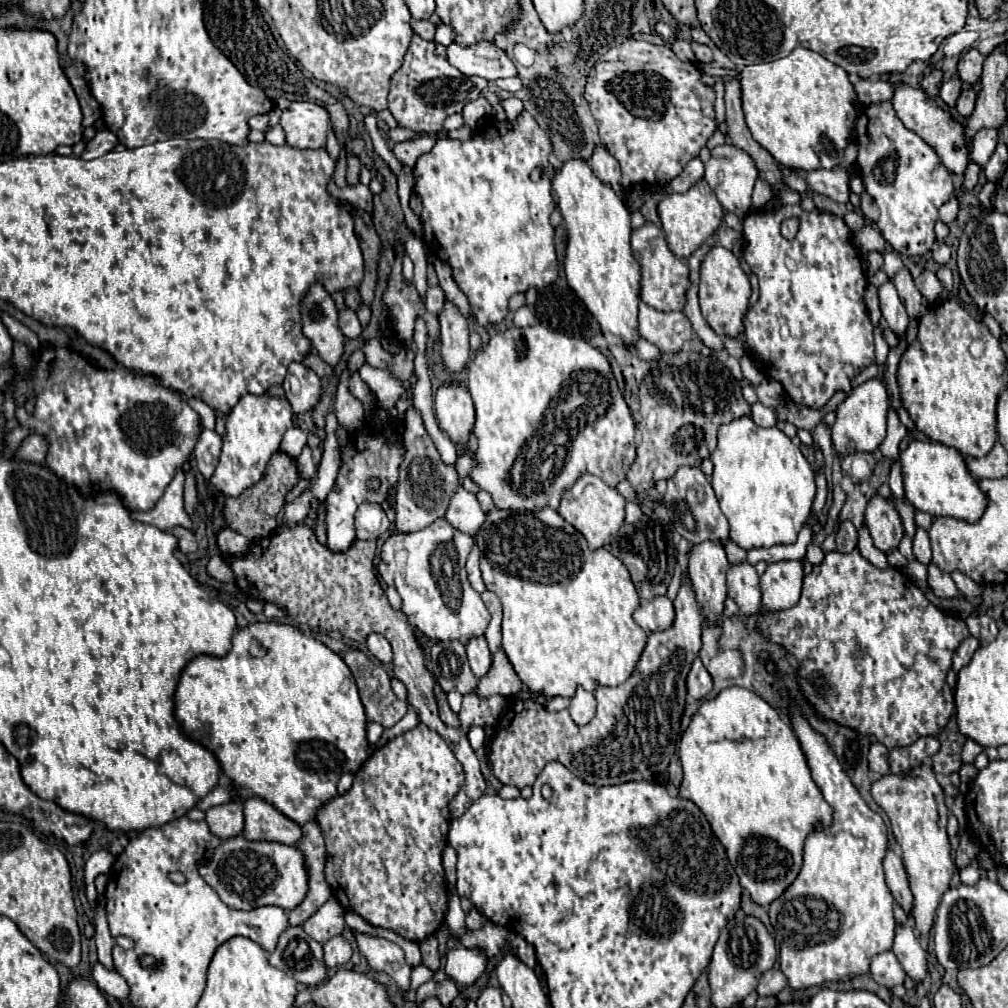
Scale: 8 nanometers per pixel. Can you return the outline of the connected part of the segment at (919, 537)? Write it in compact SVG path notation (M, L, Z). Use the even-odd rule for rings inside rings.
M924 528L916 530L914 536L914 556L918 562L922 562L924 566L928 566L932 562L932 552L930 552L930 540L928 540L928 532Z

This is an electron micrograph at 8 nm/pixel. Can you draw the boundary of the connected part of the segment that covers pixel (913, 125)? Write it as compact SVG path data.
M892 82L892 86L894 86L894 94L892 94L890 102L892 102L898 118L904 122L904 126L910 130L918 130L918 134L922 134L922 138L926 138L926 142L930 142L930 146L934 146L934 150L938 150L942 164L952 174L962 176L966 170L966 164L970 160L964 136L962 136L962 124L952 120L942 108L938 108L938 104L924 90L912 88L904 82Z

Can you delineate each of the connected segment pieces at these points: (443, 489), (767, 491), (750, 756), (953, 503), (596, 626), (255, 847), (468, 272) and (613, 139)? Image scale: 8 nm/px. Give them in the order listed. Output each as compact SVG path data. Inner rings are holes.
M410 408L404 418L402 438L406 444L406 458L402 462L400 482L396 488L396 506L394 506L396 522L394 524L396 524L396 532L410 534L430 526L434 520L444 516L450 496L454 494L454 488L458 484L458 474L452 466L446 466L440 460L440 454L434 448L434 442L430 440L424 428L424 422L414 408Z
M742 416L730 424L720 426L718 430L718 446L712 452L710 460L714 462L712 488L720 502L720 510L730 524L730 540L736 542L744 550L752 548L770 548L776 544L794 544L798 532L806 524L812 502L816 494L814 470L808 460L802 456L800 448L792 444L792 440L780 432L778 428L760 428L750 416Z
M730 686L698 708L682 734L678 754L684 768L680 796L692 800L702 810L716 838L726 848L728 860L740 876L740 886L756 904L766 908L798 876L804 840L810 830L816 826L830 826L832 818L830 806L810 776L798 738L790 724L780 720L778 712L762 696L742 686Z
M912 440L908 448L900 452L898 460L902 466L906 500L916 510L928 512L932 516L962 518L966 522L974 522L982 516L982 510L986 508L986 496L982 490L978 490L978 484L970 476L966 462L958 450L934 442Z
M494 508L486 514L474 540L480 548L482 580L502 600L502 650L532 692L550 698L572 698L576 686L594 692L598 686L618 686L630 678L648 634L632 620L632 612L638 608L638 594L626 566L618 558L606 548L590 550L586 538L552 508L536 512Z
M244 836L224 840L212 860L200 868L200 876L214 888L220 900L234 910L254 910L260 906L294 910L308 890L304 858L298 848L280 842L250 842Z
M522 110L520 116L516 120L504 120L498 122L494 120L492 124L488 124L486 128L480 128L480 132L476 132L470 140L462 142L462 140L444 140L440 138L436 142L436 146L432 148L432 152L422 154L414 166L414 192L418 194L418 198L422 200L422 226L424 226L424 242L428 244L428 248L438 254L438 258L446 260L452 266L452 276L458 282L458 286L462 288L462 292L468 296L472 308L474 308L474 316L476 322L482 326L490 326L490 324L498 324L507 316L508 300L514 294L526 294L530 288L542 290L546 286L550 286L556 278L558 278L558 258L556 258L556 248L554 248L554 228L550 226L550 214L556 208L556 202L552 198L552 178L546 170L548 166L548 154L552 150L552 142L546 130L542 130L536 120L532 118L532 114L528 110ZM538 166L544 166L542 178L538 182L530 180L530 172Z
M626 40L610 48L590 70L584 98L596 118L602 144L620 164L624 188L640 182L668 184L682 172L684 164L700 154L716 130L714 90L700 82L700 70L694 64L678 60L668 46Z

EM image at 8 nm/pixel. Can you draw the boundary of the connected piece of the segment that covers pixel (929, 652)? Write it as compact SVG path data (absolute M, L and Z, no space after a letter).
M858 550L850 554L830 552L820 566L814 566L812 572L804 576L800 602L768 616L778 618L778 624L758 624L758 628L800 662L798 682L804 696L822 718L874 736L886 748L908 746L922 736L940 734L950 720L954 712L954 694L946 684L946 674L952 666L954 650L970 636L966 622L958 616L940 612L898 568L878 570L864 560Z

